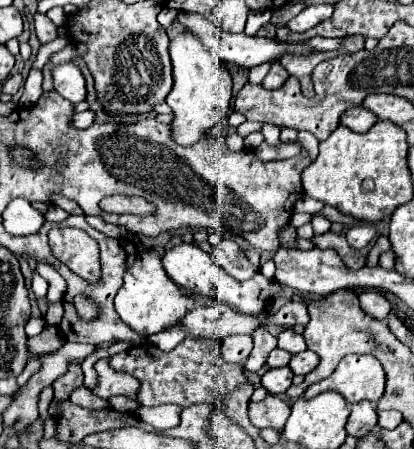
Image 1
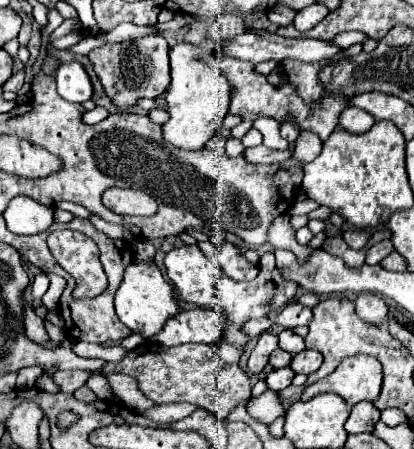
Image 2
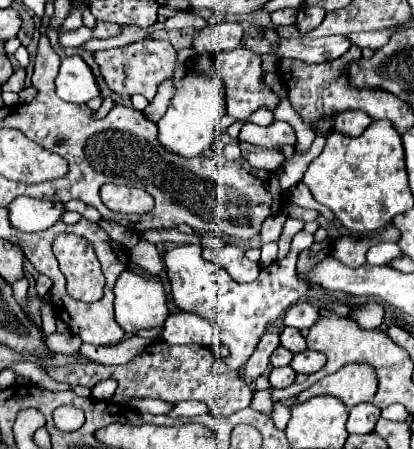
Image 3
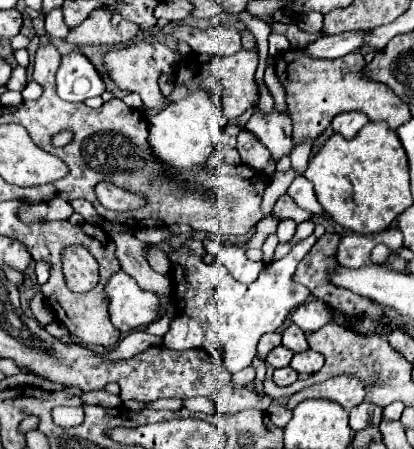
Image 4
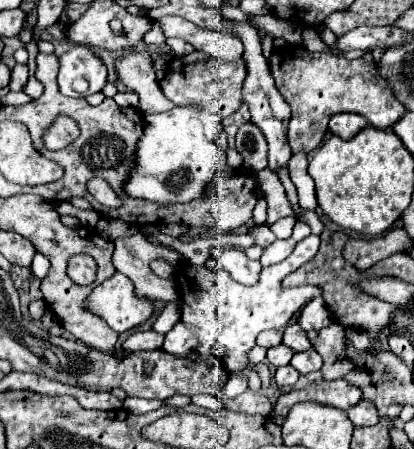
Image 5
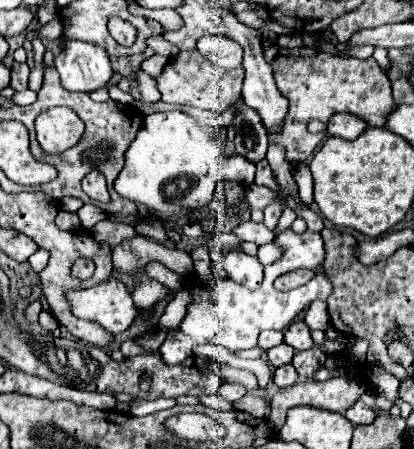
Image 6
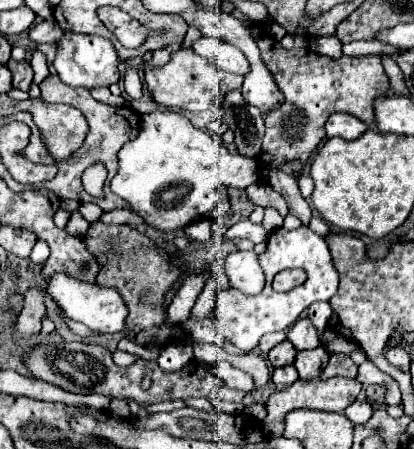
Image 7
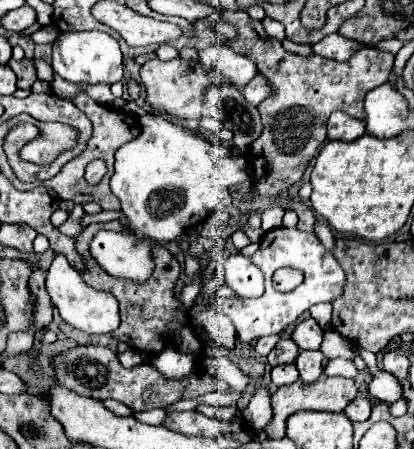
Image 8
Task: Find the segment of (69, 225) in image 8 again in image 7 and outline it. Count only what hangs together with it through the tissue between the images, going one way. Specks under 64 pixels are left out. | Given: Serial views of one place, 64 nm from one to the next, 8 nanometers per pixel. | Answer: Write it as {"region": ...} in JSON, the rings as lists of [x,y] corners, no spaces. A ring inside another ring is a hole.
{"region":[[[74,210],[72,216],[70,216],[70,220],[68,220],[68,224],[66,224],[66,230],[68,230],[70,234],[74,234],[74,236],[80,236],[80,234],[84,234],[84,232],[88,230],[88,226],[90,226],[90,224],[82,218],[80,210]]]}

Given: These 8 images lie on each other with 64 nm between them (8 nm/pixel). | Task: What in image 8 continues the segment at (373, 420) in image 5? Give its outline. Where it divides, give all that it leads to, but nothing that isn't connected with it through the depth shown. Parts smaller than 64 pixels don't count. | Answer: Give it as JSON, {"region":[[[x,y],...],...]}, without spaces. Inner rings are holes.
{"region":[[[358,396],[358,398],[352,400],[352,404],[344,412],[352,422],[362,422],[362,420],[366,420],[370,416],[370,408],[372,408],[370,400],[364,398],[364,396]]]}

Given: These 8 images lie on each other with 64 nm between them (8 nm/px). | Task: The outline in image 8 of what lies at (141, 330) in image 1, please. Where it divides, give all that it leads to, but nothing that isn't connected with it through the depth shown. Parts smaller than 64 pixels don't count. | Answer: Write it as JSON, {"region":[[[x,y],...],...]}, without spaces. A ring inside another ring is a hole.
{"region":[[[56,254],[54,262],[48,270],[46,288],[52,296],[56,296],[56,308],[60,312],[62,320],[68,322],[70,326],[74,326],[82,332],[88,332],[88,334],[110,334],[118,328],[118,324],[120,324],[118,302],[108,292],[98,292],[98,290],[86,286],[84,280],[78,276],[78,272],[68,264],[66,256]]]}

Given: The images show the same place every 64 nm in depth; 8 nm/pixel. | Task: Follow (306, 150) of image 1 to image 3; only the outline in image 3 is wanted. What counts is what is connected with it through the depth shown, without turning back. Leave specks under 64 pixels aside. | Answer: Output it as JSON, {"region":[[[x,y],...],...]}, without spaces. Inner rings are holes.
{"region":[[[316,136],[316,140],[312,142],[312,148],[310,148],[306,154],[302,154],[302,156],[294,154],[294,156],[280,168],[278,180],[280,180],[280,188],[282,188],[282,190],[288,190],[292,184],[296,184],[296,182],[302,180],[308,164],[322,152],[324,142],[326,142],[326,136]]]}

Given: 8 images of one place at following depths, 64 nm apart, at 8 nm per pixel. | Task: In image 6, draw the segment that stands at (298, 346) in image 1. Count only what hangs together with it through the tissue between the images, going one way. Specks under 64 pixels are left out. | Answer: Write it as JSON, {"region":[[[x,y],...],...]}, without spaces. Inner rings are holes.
{"region":[[[294,322],[286,332],[284,332],[284,342],[294,346],[302,346],[302,350],[308,350],[314,346],[314,340],[310,336],[310,328],[306,326],[306,322]]]}

